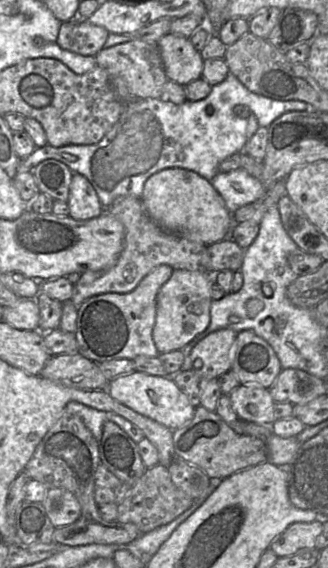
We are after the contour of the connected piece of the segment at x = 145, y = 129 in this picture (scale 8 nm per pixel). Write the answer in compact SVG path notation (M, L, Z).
M229 72L224 81L212 86L211 93L199 101L186 100L182 104L163 101L160 98L133 99L124 104L118 121L95 144L66 145L53 147L50 145L37 147L29 156L20 158L17 172L32 171L46 159L56 159L66 164L73 173L86 177L95 189L104 208L121 196L140 198L146 180L154 173L166 168L184 168L198 173L211 181L219 172L219 165L234 153L242 152L248 140L246 130L248 120L238 117L233 109L236 105L249 107L257 118L260 127L269 127L281 115L292 111L308 111L310 105L300 100L275 100L249 91L233 74Z

